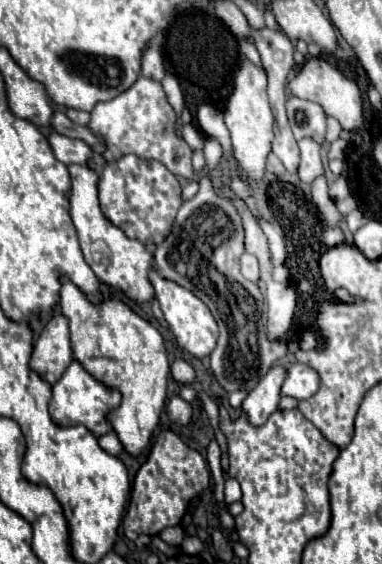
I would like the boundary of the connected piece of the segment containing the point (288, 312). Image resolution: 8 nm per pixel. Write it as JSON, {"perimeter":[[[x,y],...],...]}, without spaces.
{"perimeter":[[[268,283],[266,301],[268,301],[268,339],[274,341],[282,337],[294,321],[296,313],[296,291],[288,283]]]}

